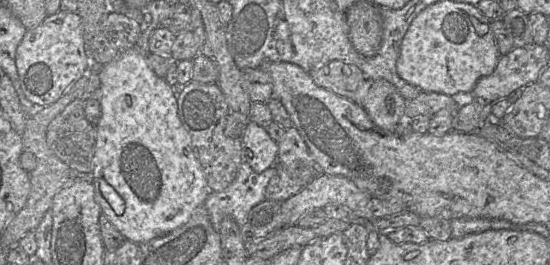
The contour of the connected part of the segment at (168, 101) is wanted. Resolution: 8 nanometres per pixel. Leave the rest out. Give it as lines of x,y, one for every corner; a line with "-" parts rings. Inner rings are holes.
136,47
128,49
118,59
105,64
105,65
92,65
100,66
100,81
101,86
99,94
101,98
101,110
102,115
99,123
96,125
96,145
93,156
93,185
95,192
95,200
100,205
102,213
107,216
110,222
115,228
124,236
128,241
134,243
146,243
150,240
165,235
180,226
184,225
190,219
193,211
203,205
209,196
211,190
209,189
205,173
202,165
195,155
195,151
192,146
191,137
185,129
179,114
178,114
178,102
177,96
174,91
174,87
170,86
164,78
159,77
149,66
147,56
140,53
-
105,179
124,199
126,204
126,210
121,215
114,212
108,201
104,198
100,191
100,180

